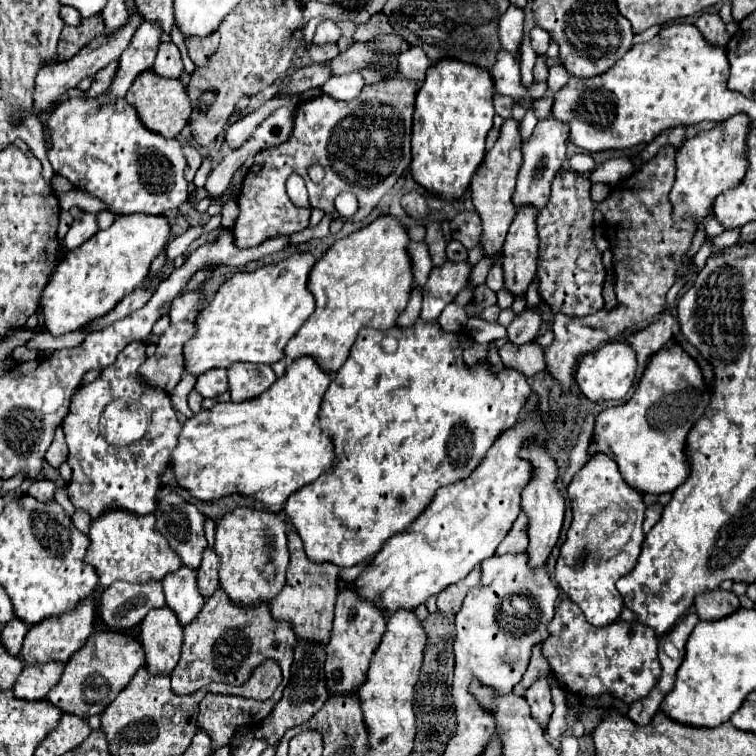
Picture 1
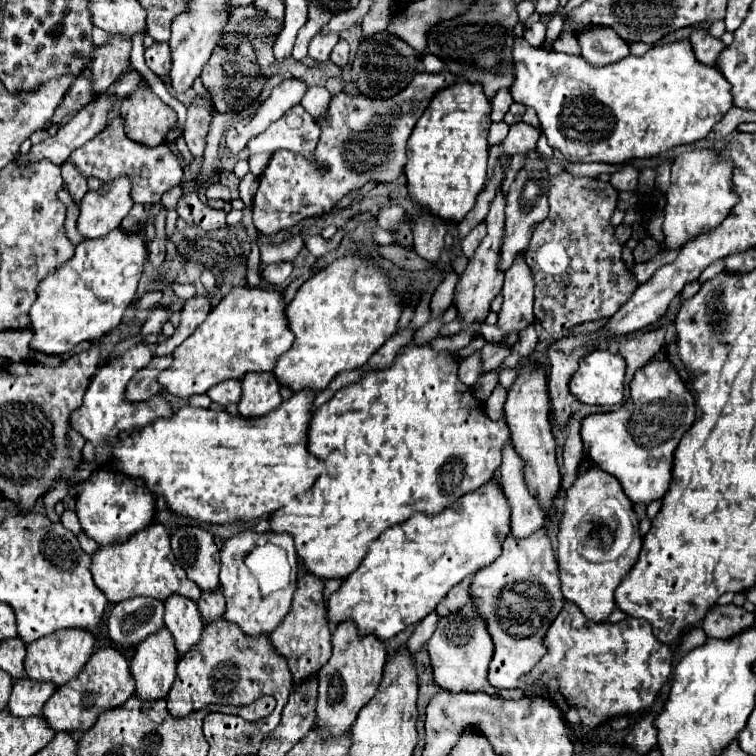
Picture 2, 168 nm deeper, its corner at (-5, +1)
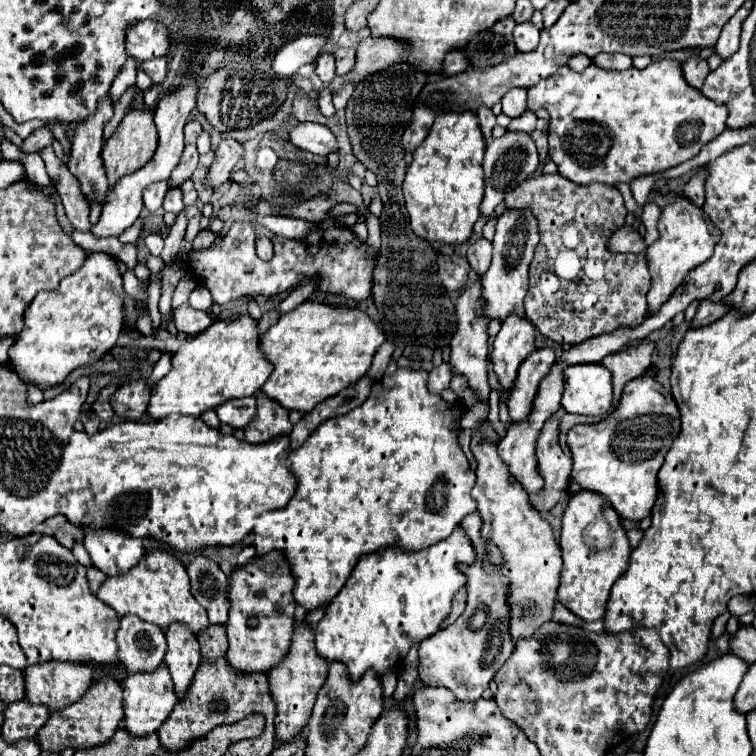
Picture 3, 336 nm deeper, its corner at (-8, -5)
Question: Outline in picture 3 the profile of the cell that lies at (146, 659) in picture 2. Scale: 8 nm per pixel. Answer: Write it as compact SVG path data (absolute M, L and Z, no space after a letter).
M163 664L157 672L149 672L149 674L141 674L141 676L129 676L123 684L123 712L125 712L123 728L133 738L149 736L149 734L159 730L159 726L167 720L167 716L171 714L175 704L177 704L177 696L173 692L173 682L169 680L169 670Z

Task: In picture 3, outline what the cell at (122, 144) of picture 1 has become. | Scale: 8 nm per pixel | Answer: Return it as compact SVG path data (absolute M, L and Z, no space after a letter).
M167 182L152 183L149 188L145 188L142 199L143 204L149 212L155 212L157 208L161 208L161 202L167 194Z

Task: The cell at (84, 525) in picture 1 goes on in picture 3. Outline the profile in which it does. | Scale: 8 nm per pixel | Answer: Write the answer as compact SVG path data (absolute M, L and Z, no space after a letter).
M91 566L91 568L87 570L87 580L89 580L89 588L91 588L91 592L97 594L99 586L107 580L107 576L105 576L101 570L97 570L95 566Z

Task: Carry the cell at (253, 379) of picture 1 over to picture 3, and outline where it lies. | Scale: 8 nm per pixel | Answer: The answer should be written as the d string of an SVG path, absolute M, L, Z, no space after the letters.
M257 392L257 416L253 424L245 428L245 440L249 444L263 444L277 436L289 434L291 428L293 424L289 422L289 412Z

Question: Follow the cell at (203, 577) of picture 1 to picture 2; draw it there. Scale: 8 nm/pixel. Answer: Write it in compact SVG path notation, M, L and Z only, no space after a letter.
M216 588L212 592L202 592L202 596L198 600L198 608L200 608L204 622L210 622L210 620L222 616L224 608L226 608L226 598L222 594L222 588Z

